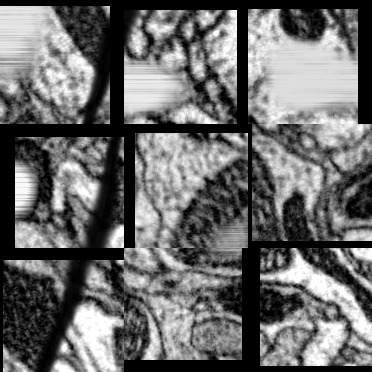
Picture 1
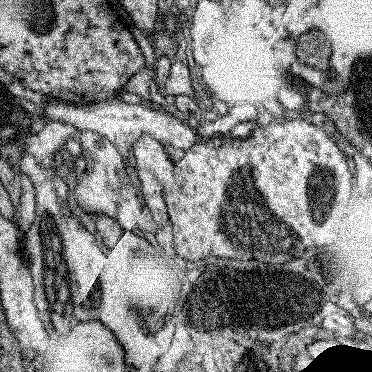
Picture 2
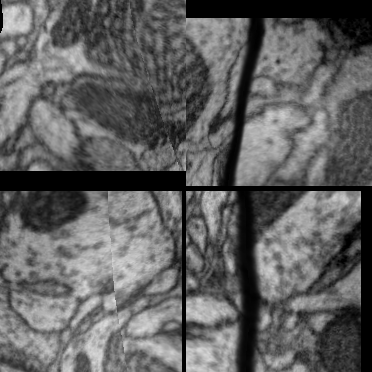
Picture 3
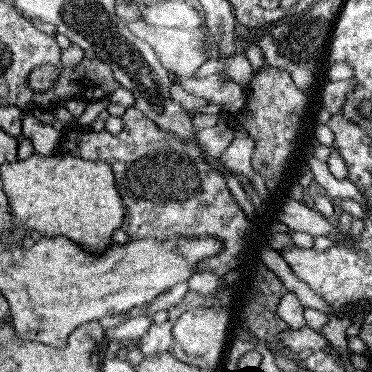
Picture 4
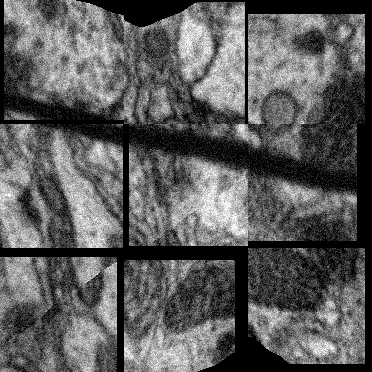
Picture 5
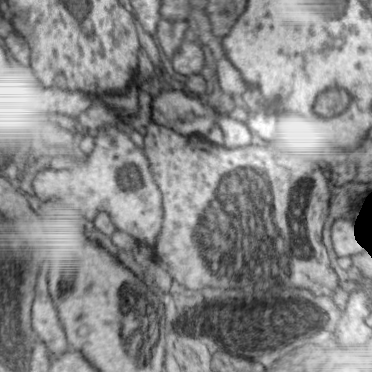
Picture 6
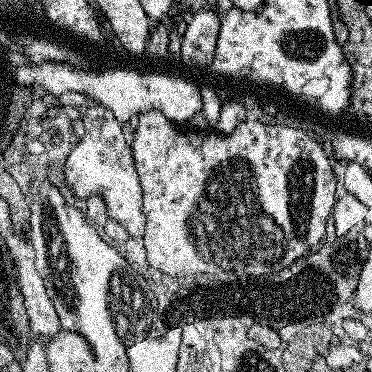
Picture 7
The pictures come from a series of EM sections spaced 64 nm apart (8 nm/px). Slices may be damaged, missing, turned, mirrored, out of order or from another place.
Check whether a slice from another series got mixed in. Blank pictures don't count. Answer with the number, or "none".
4

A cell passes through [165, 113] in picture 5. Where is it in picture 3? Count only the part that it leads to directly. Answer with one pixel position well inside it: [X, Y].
[193, 262]

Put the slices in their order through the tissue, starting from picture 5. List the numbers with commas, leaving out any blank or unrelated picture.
5, 2, 7, 6, 3, 1

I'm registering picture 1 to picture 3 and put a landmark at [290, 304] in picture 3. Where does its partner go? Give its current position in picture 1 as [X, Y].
[51, 112]

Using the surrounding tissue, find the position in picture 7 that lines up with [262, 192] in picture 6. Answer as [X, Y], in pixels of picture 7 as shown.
[255, 178]

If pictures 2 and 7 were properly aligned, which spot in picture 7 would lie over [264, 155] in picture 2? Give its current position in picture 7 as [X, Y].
[245, 154]

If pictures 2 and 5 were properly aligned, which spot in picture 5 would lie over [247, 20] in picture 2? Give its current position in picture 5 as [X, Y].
[238, 29]

